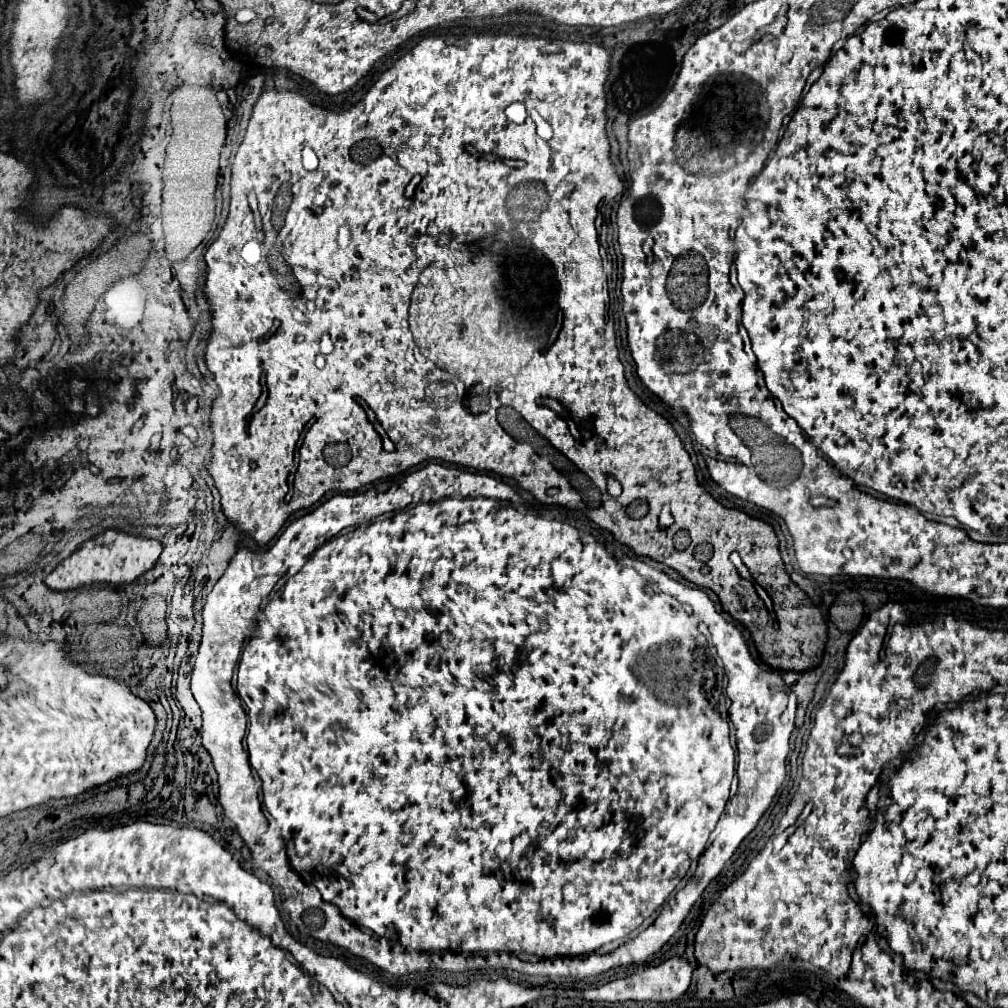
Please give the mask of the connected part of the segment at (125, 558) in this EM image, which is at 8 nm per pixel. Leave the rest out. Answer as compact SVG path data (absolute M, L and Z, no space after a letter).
M105 531L97 535L93 541L87 541L85 545L81 545L69 559L65 559L45 579L45 583L55 591L69 591L83 585L91 585L91 583L133 583L157 565L161 551L163 551L163 545L159 541Z

